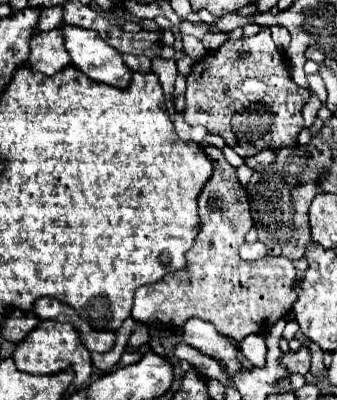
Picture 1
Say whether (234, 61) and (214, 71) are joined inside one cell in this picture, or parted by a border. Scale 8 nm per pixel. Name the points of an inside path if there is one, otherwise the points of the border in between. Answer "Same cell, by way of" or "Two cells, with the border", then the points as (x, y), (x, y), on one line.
Same cell, by way of (225, 69)

